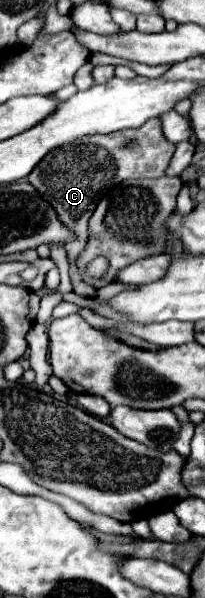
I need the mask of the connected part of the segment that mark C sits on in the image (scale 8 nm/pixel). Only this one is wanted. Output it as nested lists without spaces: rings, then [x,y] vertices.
[[[148,119],[138,129],[114,131],[108,135],[86,135],[84,139],[76,139],[66,143],[64,147],[52,149],[28,175],[28,181],[36,191],[52,205],[58,219],[74,233],[74,241],[64,243],[68,251],[70,263],[70,279],[74,285],[74,293],[80,297],[96,297],[96,289],[80,279],[76,269],[76,257],[86,245],[88,239],[88,221],[92,211],[96,209],[96,201],[106,195],[106,191],[126,179],[144,179],[144,177],[162,177],[176,145],[170,143],[162,133],[160,119]]]

